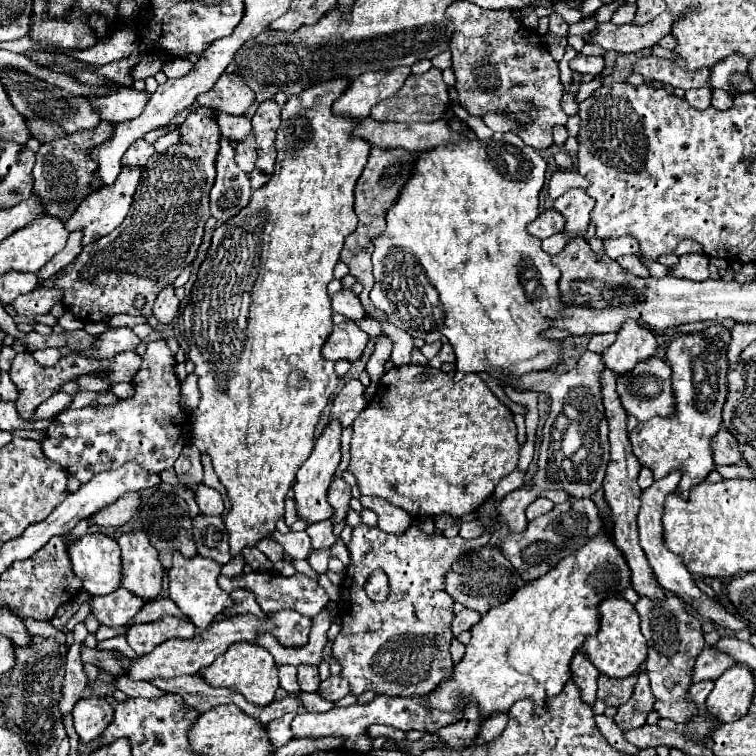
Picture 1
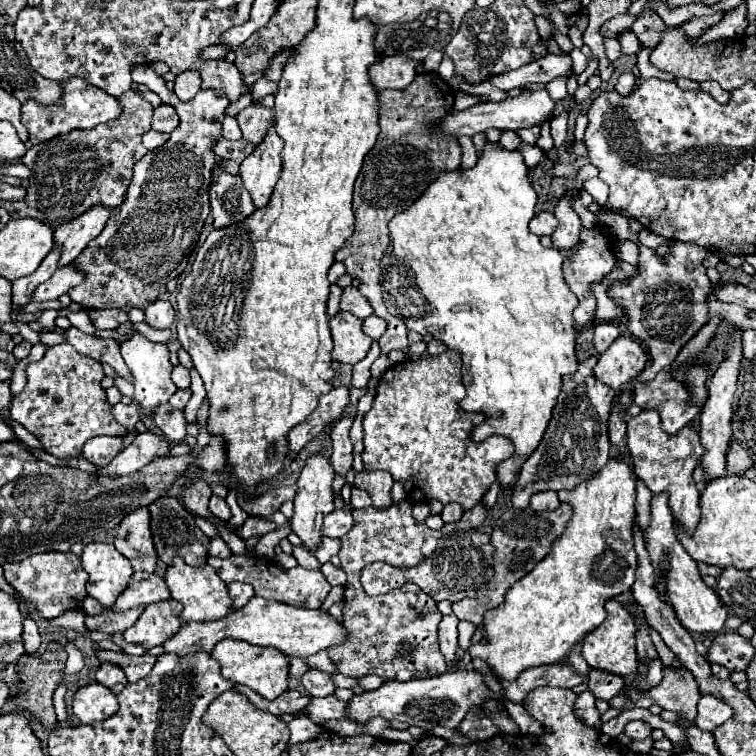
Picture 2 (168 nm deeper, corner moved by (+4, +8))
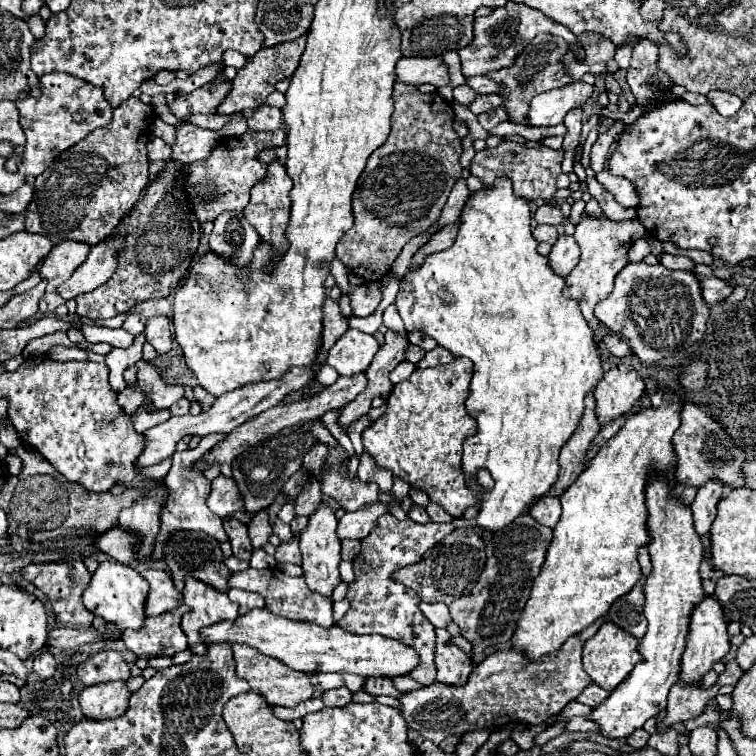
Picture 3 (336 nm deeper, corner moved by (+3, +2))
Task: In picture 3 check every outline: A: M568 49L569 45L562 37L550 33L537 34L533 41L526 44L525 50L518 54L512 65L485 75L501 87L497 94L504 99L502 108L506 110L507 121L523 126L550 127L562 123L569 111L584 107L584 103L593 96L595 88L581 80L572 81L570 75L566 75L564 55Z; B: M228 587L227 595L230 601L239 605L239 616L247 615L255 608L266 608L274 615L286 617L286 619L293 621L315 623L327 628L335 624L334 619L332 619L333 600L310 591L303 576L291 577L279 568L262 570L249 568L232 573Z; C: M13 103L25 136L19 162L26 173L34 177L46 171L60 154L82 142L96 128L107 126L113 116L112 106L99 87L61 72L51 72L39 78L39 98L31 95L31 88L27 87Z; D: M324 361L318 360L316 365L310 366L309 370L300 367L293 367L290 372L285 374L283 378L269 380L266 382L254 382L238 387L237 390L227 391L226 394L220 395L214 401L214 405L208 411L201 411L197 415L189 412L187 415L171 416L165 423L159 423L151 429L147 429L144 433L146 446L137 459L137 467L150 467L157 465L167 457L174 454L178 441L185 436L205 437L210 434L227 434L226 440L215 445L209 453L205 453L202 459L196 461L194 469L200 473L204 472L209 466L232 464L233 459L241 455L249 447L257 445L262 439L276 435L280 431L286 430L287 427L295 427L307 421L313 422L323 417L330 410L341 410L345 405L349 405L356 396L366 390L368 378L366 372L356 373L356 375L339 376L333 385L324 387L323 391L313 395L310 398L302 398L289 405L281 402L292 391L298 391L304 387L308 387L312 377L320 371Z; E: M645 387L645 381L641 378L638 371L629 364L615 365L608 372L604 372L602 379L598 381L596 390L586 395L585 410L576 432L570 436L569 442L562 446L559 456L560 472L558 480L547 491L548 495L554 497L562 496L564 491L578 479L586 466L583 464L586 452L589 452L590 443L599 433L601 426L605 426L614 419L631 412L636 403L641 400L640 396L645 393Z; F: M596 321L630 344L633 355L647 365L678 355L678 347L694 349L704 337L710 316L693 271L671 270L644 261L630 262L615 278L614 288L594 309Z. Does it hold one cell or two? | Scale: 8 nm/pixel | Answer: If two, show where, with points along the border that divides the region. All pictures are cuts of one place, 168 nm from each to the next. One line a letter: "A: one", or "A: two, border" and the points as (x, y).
A: two, border (573, 82), (536, 94), (530, 100), (526, 112), (526, 121), (529, 125)
B: two, border (229, 588), (235, 586), (256, 592), (263, 599), (265, 607)
C: one
D: two, border (281, 403), (275, 404), (261, 413), (248, 418), (227, 434)
E: two, border (593, 393), (595, 415), (600, 426)
F: one

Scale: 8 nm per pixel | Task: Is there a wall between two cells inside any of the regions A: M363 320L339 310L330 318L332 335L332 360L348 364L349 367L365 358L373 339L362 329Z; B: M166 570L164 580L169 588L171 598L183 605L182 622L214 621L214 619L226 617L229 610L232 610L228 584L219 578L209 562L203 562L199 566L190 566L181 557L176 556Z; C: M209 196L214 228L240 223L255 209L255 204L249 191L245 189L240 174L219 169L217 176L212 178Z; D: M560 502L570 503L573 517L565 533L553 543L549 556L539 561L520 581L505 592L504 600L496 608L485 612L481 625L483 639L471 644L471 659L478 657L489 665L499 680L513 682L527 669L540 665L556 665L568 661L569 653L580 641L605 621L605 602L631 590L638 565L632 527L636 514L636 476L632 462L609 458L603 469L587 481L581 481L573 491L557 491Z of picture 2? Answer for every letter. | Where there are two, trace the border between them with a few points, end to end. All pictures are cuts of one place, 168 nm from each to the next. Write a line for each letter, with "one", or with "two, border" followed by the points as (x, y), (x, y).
A: one
B: one
C: one
D: one

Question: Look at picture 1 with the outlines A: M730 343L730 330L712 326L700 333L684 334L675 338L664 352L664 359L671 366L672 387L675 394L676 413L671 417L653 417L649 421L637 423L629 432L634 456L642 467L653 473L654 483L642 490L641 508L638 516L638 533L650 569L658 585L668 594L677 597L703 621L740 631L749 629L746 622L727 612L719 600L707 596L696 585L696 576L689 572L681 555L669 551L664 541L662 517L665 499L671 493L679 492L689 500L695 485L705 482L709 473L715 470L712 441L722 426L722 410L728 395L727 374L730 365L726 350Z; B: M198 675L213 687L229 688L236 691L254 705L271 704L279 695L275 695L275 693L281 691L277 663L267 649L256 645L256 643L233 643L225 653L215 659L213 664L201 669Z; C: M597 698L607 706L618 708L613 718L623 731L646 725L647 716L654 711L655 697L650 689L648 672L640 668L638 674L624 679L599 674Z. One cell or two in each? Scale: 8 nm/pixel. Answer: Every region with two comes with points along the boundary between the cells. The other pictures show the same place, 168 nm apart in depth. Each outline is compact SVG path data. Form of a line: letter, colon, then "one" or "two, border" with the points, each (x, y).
A: two, border (654, 480), (667, 475), (672, 470), (676, 470), (680, 473), (676, 491)
B: one
C: two, border (638, 674), (632, 694), (617, 707)

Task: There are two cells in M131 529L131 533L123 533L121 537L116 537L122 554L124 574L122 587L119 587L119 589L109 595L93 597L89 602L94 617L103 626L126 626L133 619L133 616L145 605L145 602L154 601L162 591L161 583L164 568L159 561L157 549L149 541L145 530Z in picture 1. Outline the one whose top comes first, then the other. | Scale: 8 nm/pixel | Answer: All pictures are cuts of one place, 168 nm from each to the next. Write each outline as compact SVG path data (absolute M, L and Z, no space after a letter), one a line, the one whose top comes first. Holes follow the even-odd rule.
M131 528L131 533L123 533L117 536L118 545L122 554L122 567L124 577L122 586L129 591L136 593L137 597L142 597L146 602L154 601L162 591L163 565L158 558L157 549L151 544L145 530Z
M122 586L109 595L93 597L89 603L100 625L120 627L126 626L145 602L142 597L137 597L136 593Z

